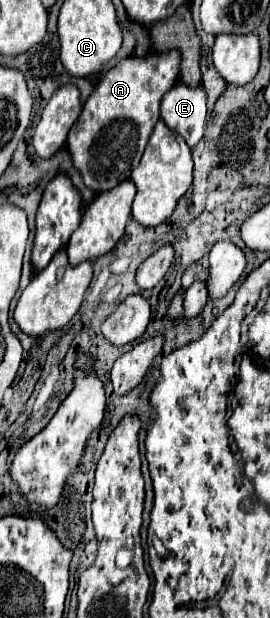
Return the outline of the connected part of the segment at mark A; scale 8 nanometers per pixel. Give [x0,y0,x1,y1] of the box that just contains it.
[68,49,180,193]

